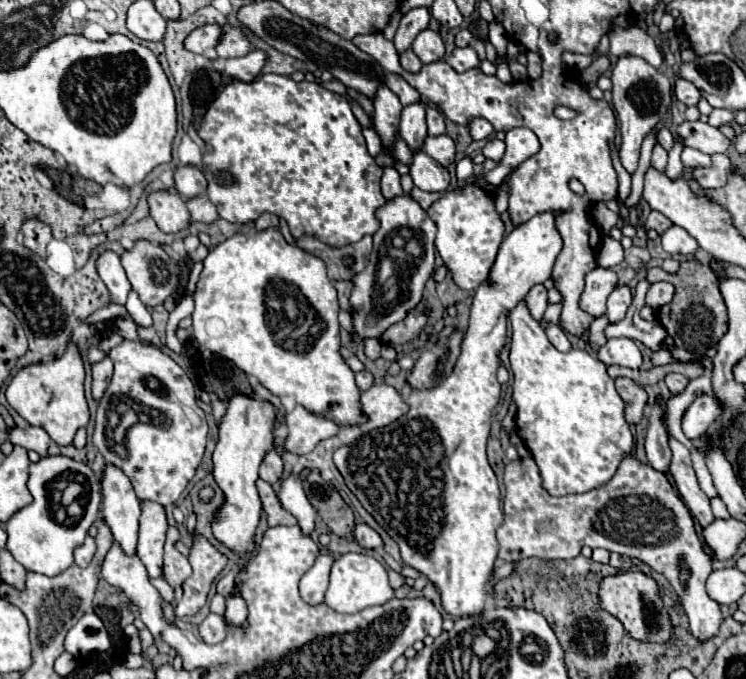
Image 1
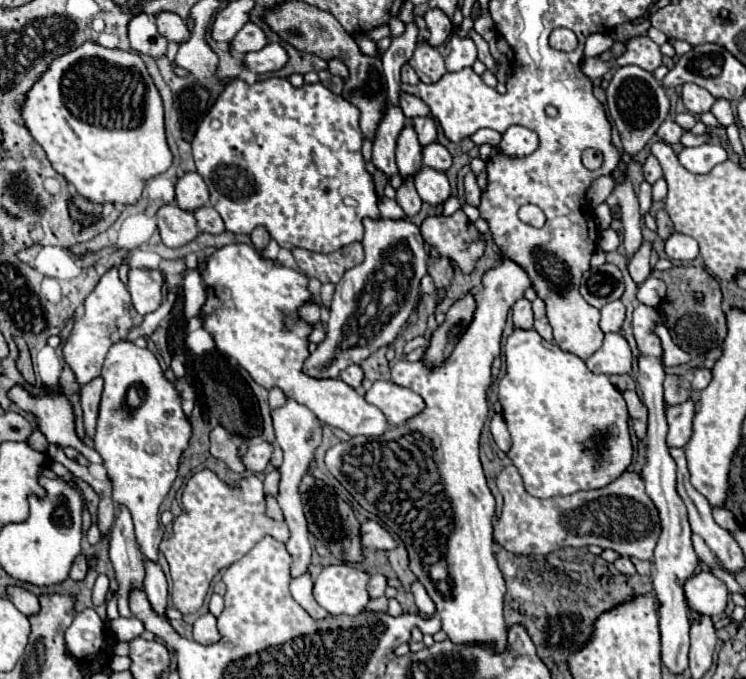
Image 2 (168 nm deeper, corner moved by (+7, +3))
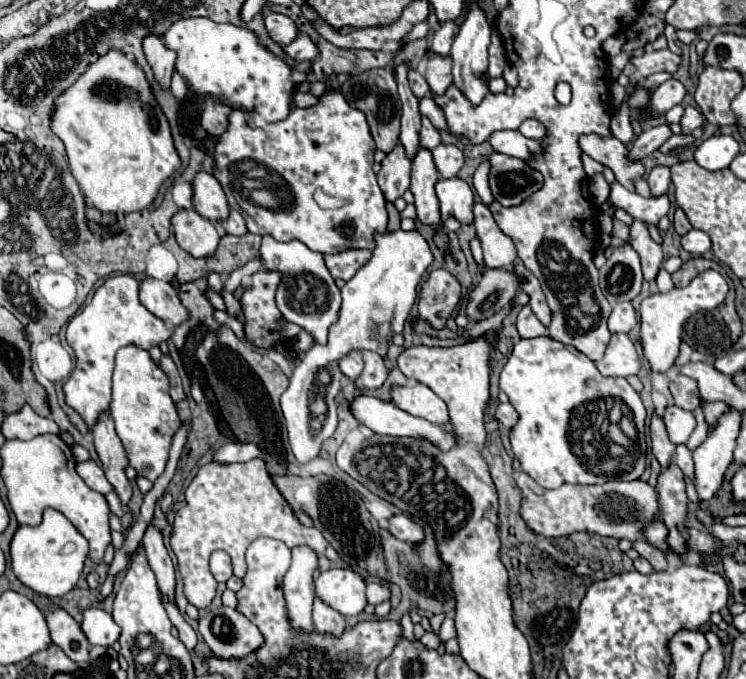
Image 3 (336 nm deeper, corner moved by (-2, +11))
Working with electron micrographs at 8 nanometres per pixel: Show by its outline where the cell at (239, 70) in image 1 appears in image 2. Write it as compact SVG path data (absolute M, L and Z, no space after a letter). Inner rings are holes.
M267 44L257 52L243 54L241 60L247 70L251 70L255 74L263 74L263 72L275 72L275 70L283 68L287 62L287 54L281 44Z

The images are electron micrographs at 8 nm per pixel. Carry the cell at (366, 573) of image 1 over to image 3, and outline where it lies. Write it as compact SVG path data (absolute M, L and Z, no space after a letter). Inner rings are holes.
M326 570L316 582L316 598L342 616L358 616L366 606L364 580L352 570Z

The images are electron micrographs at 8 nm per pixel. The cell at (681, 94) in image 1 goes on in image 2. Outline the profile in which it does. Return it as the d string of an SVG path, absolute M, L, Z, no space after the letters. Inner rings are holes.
M683 84L683 88L681 88L681 100L683 100L685 108L691 114L707 112L713 106L713 102L715 102L715 98L705 88L699 88L697 84Z

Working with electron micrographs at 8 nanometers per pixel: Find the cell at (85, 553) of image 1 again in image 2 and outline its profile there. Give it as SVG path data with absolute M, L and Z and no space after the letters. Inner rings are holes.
M79 554L79 556L75 558L75 562L73 562L73 566L71 566L69 576L71 576L73 580L83 580L85 574L87 574L87 558L85 558L85 554Z

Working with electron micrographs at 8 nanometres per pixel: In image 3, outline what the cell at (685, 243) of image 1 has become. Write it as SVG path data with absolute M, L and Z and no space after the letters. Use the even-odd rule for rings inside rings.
M690 230L688 234L682 236L682 248L694 256L702 256L710 250L712 242L710 242L710 236L702 230Z

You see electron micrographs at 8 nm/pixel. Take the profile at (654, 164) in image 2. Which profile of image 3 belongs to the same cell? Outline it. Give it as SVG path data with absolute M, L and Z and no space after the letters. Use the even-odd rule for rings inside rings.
M656 166L648 176L648 186L650 186L652 198L664 196L668 192L668 186L670 186L670 168Z

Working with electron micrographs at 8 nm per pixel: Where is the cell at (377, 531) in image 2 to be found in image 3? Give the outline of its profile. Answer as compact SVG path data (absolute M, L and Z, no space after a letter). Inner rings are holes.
M404 514L394 516L390 520L388 530L392 532L392 536L396 536L398 540L404 540L404 542L422 542L422 538L424 538L424 528Z

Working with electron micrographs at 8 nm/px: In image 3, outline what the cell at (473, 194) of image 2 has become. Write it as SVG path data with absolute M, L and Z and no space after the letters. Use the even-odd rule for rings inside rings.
M476 202L476 220L474 220L474 228L476 228L476 236L482 244L484 250L484 262L488 268L504 268L516 262L516 248L510 236L506 236L498 224L492 218L492 212L488 210L486 204Z

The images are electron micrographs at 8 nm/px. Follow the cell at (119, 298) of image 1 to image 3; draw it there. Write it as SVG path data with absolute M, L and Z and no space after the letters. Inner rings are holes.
M118 274L108 278L92 296L92 302L78 312L66 328L66 340L76 356L76 368L64 382L64 398L70 408L74 408L86 422L88 430L98 422L100 414L110 408L110 378L114 368L114 354L122 346L138 346L150 350L172 338L172 330L156 320L138 300L140 282L130 274Z

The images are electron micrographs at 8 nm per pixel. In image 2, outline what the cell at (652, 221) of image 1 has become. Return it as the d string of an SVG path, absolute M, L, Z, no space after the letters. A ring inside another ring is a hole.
M659 210L659 212L655 214L655 220L657 220L657 234L659 234L663 240L673 234L673 222L671 222L671 218L669 218L669 214L667 214L665 210Z

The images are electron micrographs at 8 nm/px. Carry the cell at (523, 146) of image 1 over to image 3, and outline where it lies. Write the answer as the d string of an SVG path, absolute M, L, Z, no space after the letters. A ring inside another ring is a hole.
M524 120L520 126L520 132L526 138L534 138L534 140L542 140L546 136L546 128L538 120Z

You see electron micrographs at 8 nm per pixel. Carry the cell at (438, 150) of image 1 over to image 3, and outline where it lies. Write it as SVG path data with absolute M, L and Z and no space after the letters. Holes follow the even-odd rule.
M446 144L436 146L432 150L432 156L434 156L434 164L436 164L442 178L454 178L464 164L464 154L452 144L450 146L446 146Z

